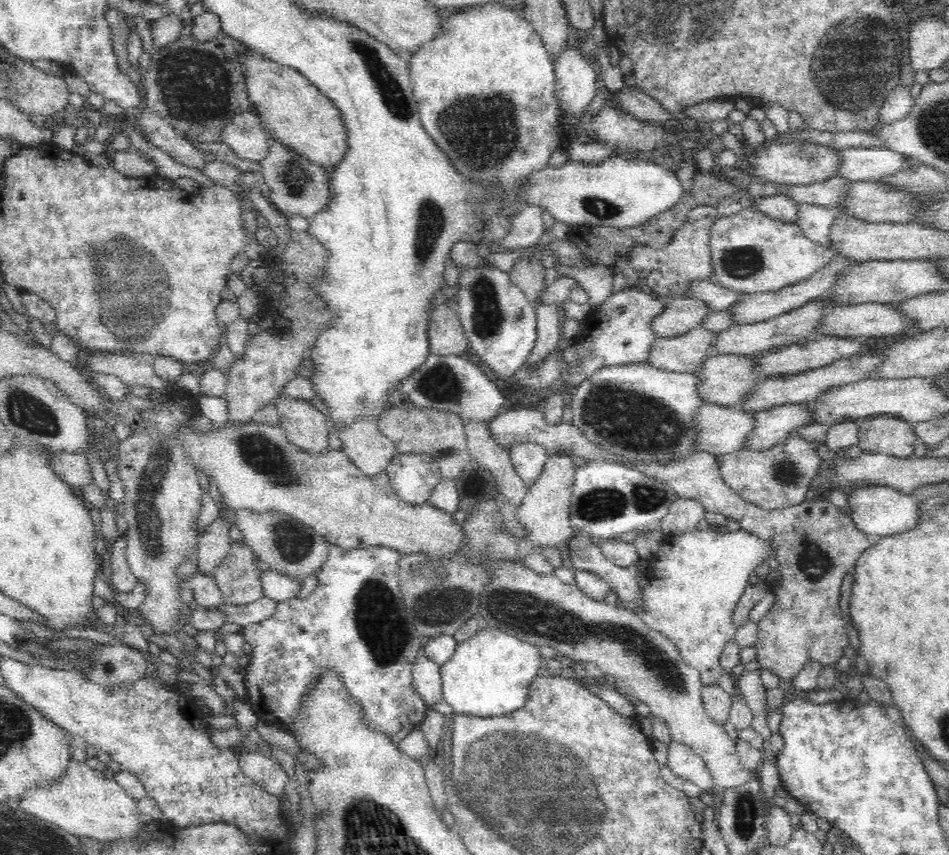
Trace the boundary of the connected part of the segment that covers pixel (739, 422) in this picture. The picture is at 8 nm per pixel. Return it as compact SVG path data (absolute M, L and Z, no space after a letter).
M705 402L696 412L698 450L717 456L743 450L754 430L754 414L744 411L740 405L724 406Z

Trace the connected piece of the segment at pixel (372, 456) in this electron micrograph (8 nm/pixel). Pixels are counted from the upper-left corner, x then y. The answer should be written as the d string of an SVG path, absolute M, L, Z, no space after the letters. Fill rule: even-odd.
M362 418L344 427L339 437L349 459L366 476L386 473L398 450L381 434L378 422Z

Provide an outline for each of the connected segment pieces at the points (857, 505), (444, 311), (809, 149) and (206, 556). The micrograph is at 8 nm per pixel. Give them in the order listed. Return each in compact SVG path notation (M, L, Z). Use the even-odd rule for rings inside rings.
M850 486L848 488L849 508L852 521L858 530L873 538L892 536L906 530L914 530L920 522L920 501L909 493L892 488L892 486Z
M450 302L439 305L429 318L428 339L432 354L464 354L468 350L460 316ZM453 307L453 308L452 308Z
M789 141L772 145L766 150L741 161L743 165L753 165L752 178L754 175L760 176L763 180L768 180L780 185L790 184L816 184L816 182L824 182L828 178L838 177L838 168L840 168L840 155L838 149L832 147L821 146L810 141Z
M219 514L217 519L207 528L202 530L197 544L197 568L204 574L210 574L210 577L215 577L214 572L218 570L218 566L224 562L228 550L230 550L231 540L229 539L230 526L224 519L220 519Z

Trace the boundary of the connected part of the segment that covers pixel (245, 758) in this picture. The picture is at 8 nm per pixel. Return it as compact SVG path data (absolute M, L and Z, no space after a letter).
M264 750L240 754L239 765L244 775L254 783L264 787L264 791L279 797L285 792L289 776L275 757Z

